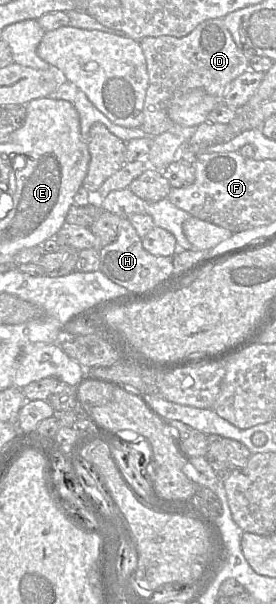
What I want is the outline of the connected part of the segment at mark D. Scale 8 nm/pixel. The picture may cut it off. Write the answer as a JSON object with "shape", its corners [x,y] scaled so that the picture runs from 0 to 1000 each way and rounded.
{"shape":[[[801,30],[728,36],[667,61],[536,60],[511,65],[507,73],[529,94],[540,124],[511,212],[547,227],[612,217],[638,207],[609,190],[609,175],[630,161],[725,146],[804,164],[819,142],[902,114],[895,96],[851,73]]]}

